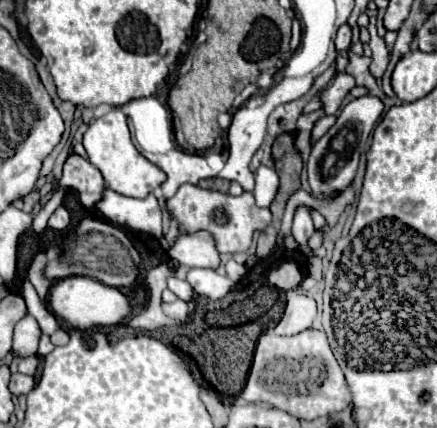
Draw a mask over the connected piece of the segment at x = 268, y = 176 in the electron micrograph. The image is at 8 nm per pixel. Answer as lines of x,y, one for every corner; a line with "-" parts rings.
258,167
256,171
256,187
254,187
254,199
258,207
270,207
274,195
278,191
278,175
270,167

